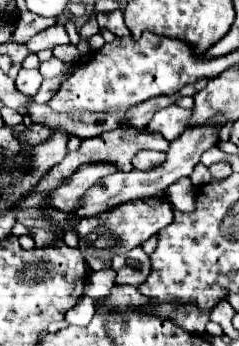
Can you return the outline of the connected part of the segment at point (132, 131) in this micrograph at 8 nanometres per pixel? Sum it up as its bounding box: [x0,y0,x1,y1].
[32,128,170,192]

